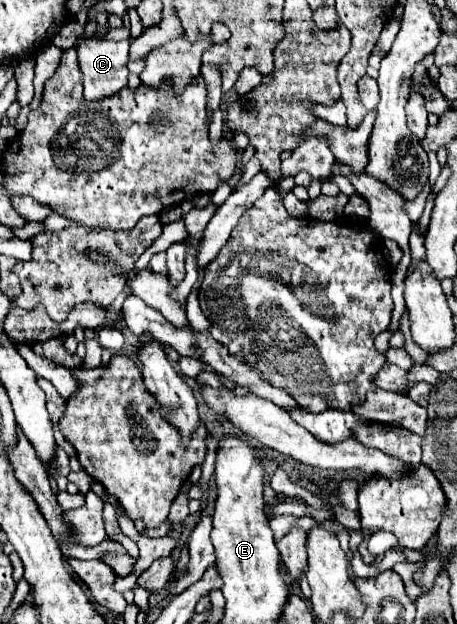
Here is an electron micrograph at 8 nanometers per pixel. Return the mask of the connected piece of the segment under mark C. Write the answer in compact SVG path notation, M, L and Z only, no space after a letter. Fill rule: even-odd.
M88 37L88 39L80 39L80 43L76 45L76 53L78 53L78 67L82 71L82 85L84 85L84 97L88 101L100 101L104 97L110 97L114 93L118 93L122 87L128 85L128 47L130 41L106 41L100 37Z

